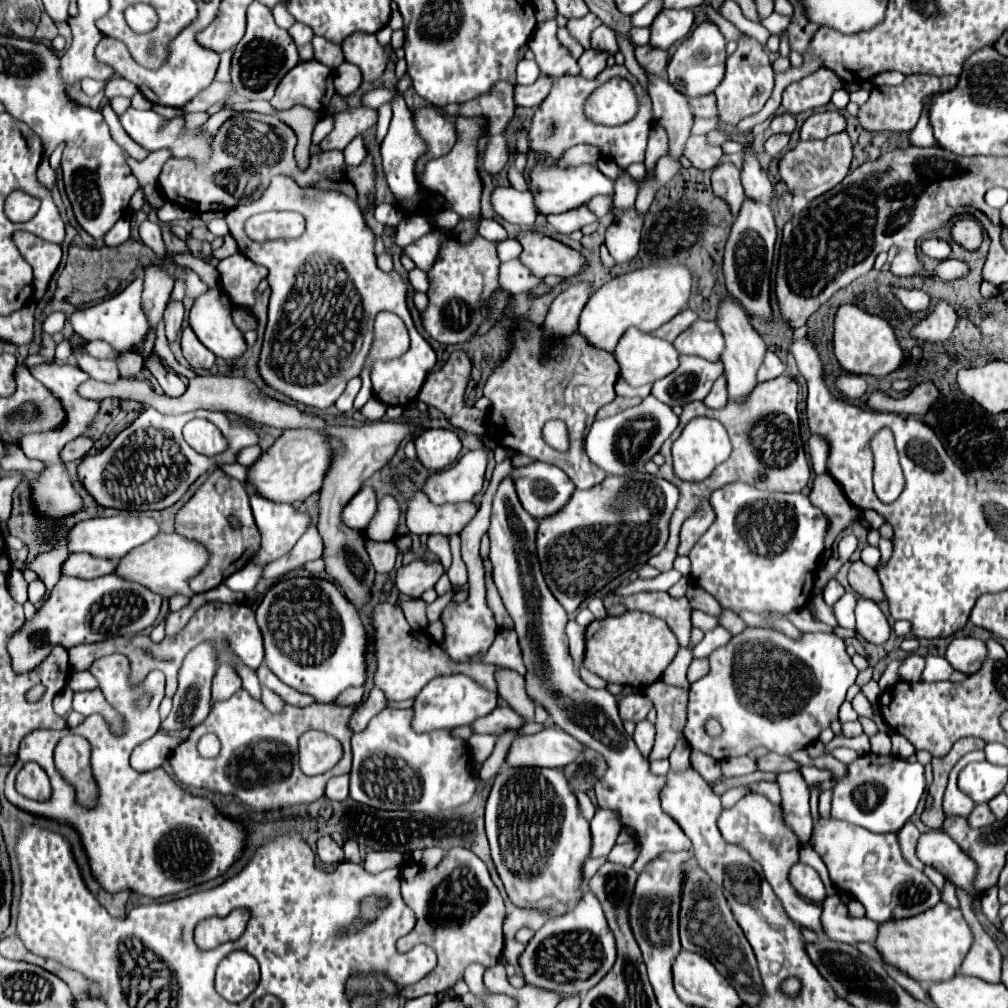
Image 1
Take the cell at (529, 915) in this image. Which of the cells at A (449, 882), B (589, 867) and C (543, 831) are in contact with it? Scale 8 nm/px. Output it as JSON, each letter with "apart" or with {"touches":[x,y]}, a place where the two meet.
{"A":{"touches":[502,927]},"B":"apart","C":{"touches":[535,908]}}

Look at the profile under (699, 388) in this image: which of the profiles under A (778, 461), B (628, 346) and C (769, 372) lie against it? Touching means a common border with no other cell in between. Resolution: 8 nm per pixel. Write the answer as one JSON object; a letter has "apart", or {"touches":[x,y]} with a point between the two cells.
{"A":{"touches":[691,402]},"B":{"touches":[670,372]},"C":"apart"}

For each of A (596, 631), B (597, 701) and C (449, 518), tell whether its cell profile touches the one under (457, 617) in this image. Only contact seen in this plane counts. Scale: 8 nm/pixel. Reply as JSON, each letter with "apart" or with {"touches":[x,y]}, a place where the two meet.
{"A":"apart","B":{"touches":[492,500]},"C":{"touches":[469,523]}}

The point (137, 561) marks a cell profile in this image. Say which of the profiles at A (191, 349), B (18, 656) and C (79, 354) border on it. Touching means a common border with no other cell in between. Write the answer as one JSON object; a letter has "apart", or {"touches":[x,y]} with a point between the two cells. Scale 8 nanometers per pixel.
{"A":"apart","B":{"touches":[139,584]},"C":"apart"}

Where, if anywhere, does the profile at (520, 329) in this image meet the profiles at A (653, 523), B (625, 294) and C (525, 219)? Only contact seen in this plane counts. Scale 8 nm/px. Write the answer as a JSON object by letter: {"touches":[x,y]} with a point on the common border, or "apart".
{"A":{"touches":[592,486]},"B":{"touches":[593,344]},"C":"apart"}

